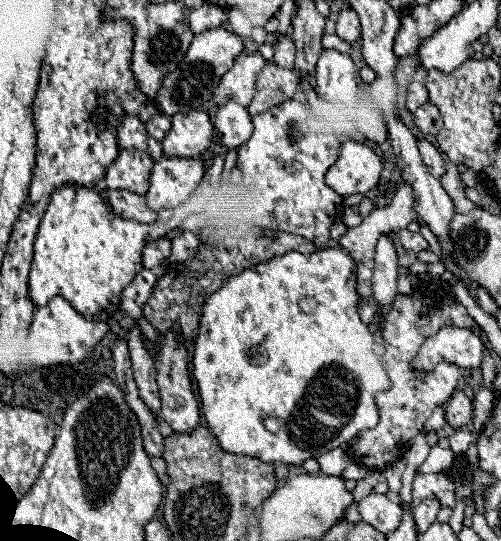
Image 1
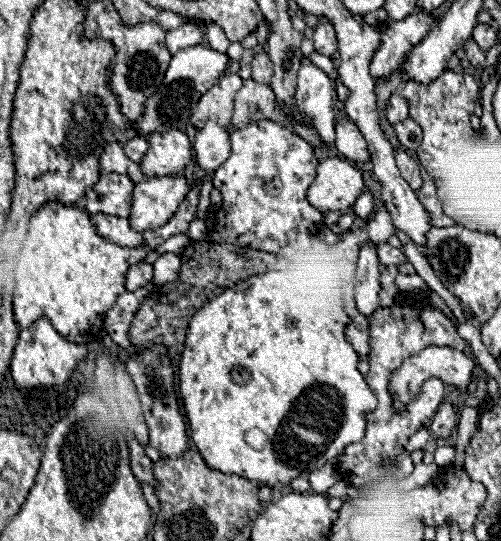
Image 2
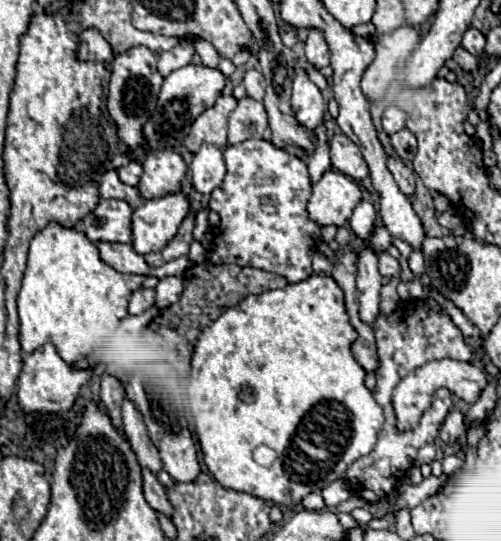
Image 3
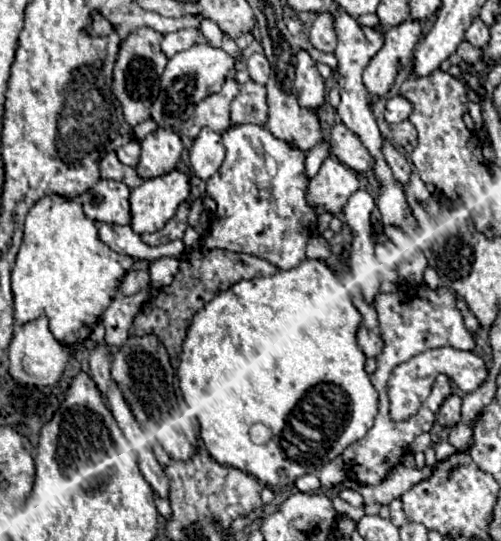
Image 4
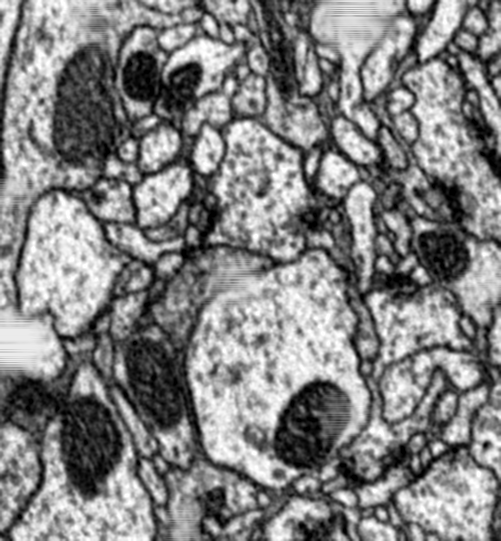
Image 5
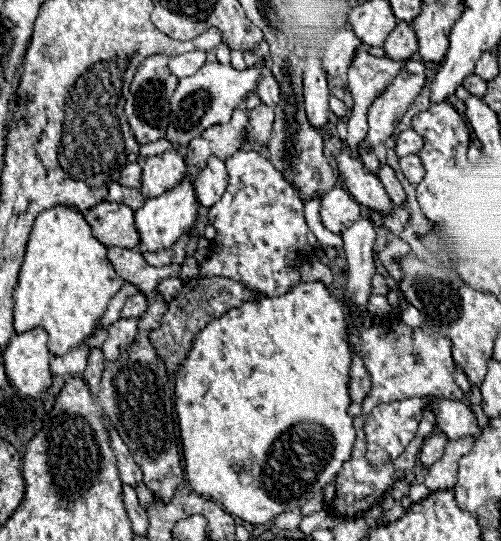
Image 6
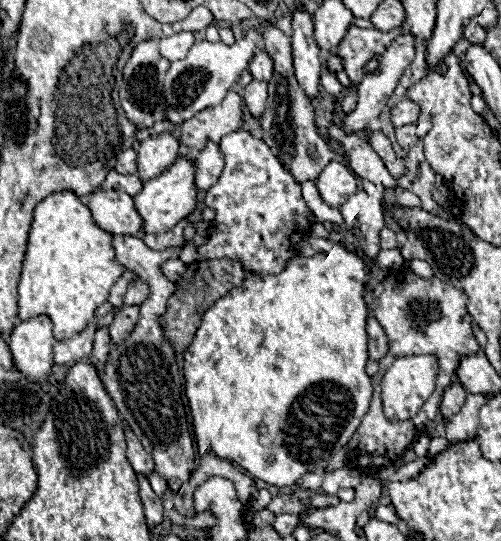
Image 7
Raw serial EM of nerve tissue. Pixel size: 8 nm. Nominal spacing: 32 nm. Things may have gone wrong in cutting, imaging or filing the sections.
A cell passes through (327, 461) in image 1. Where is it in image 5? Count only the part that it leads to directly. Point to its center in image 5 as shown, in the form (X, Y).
(330, 471)

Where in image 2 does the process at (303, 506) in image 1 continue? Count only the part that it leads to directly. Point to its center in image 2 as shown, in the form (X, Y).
(302, 523)

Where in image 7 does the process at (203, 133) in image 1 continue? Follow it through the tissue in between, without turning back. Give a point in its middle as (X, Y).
(157, 154)

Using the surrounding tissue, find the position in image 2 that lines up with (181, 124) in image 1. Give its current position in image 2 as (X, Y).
(160, 145)

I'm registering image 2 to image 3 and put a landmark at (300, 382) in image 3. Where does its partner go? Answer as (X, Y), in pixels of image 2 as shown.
(294, 366)

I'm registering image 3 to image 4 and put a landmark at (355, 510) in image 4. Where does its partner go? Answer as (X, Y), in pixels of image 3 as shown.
(363, 528)

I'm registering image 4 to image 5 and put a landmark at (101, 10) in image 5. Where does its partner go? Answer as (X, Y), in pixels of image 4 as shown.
(103, 13)

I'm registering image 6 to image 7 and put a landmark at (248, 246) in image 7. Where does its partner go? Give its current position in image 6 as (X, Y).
(248, 268)

